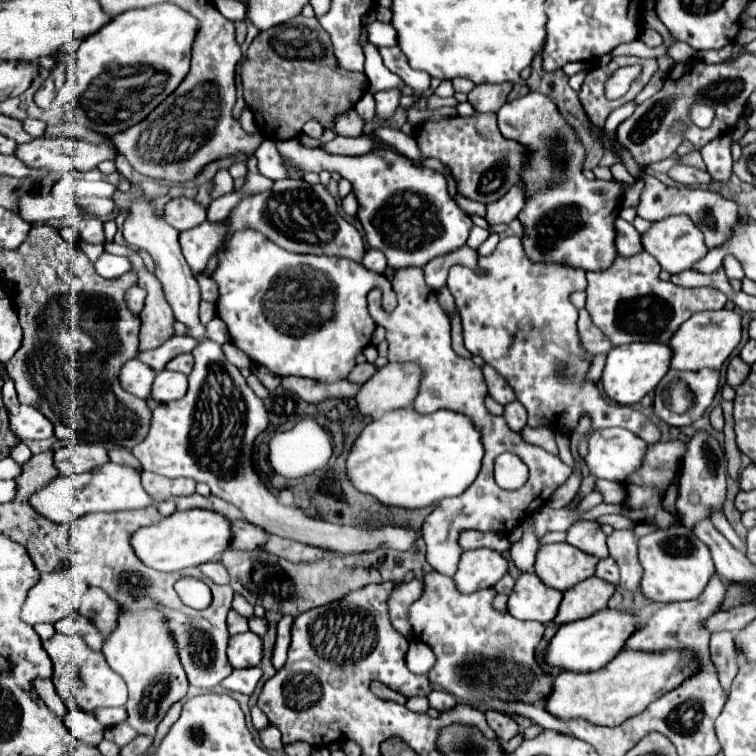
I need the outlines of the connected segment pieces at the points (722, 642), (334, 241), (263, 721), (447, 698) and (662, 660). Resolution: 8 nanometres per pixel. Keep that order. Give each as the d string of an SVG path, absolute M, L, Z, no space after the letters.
M715 632L711 634L711 660L719 672L719 682L729 692L729 686L737 674L737 652L733 646L731 632Z
M277 180L273 192L269 190L257 196L243 198L231 210L229 220L231 228L227 236L239 228L255 228L263 232L271 242L289 252L343 256L355 262L361 262L365 254L363 236L351 222L345 220L343 214L339 214L335 198L323 184L309 184L305 180Z
M253 706L253 708L251 708L251 718L253 718L253 726L255 726L255 730L257 730L257 732L261 732L261 730L269 728L269 720L267 720L267 716L265 716L257 706Z
M433 690L427 698L429 698L431 708L435 708L435 710L445 710L445 708L451 708L457 704L455 696L451 696L449 692L441 692L441 690Z
M691 650L685 652L619 652L607 666L595 672L561 672L555 678L551 692L545 696L545 710L559 720L583 718L595 726L619 726L627 718L641 714L653 700L661 698L665 692L679 686L697 668Z

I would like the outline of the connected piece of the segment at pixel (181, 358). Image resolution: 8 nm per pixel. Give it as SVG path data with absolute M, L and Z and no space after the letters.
M179 354L179 356L175 356L173 360L167 362L165 368L167 368L167 370L177 370L177 372L183 372L183 374L189 374L191 368L193 368L191 354Z

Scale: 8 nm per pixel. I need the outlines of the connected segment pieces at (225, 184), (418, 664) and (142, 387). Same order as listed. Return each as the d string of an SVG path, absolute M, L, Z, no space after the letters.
M221 168L221 170L217 172L217 176L215 176L213 198L219 198L219 196L223 196L223 194L227 194L227 192L231 192L231 190L233 190L233 178L231 178L231 174L229 174L227 168Z
M411 638L407 650L407 666L417 674L427 674L433 664L435 664L435 654L431 652L431 648L425 642Z
M133 358L121 368L119 382L133 396L149 400L151 398L151 384L153 384L155 376L157 376L157 370L153 370L149 364L143 364L139 358Z

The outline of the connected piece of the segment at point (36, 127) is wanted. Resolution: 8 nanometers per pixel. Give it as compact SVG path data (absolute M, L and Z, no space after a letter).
M27 118L27 120L23 120L23 128L31 134L31 136L35 136L35 138L39 138L39 136L43 136L43 132L45 132L45 128L47 128L47 124L43 122L43 120L35 120L35 118Z

